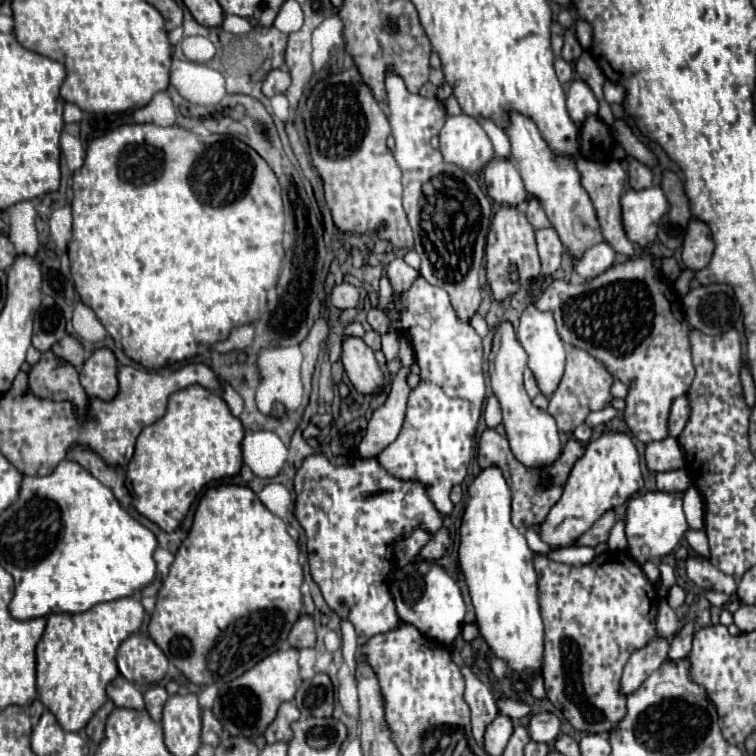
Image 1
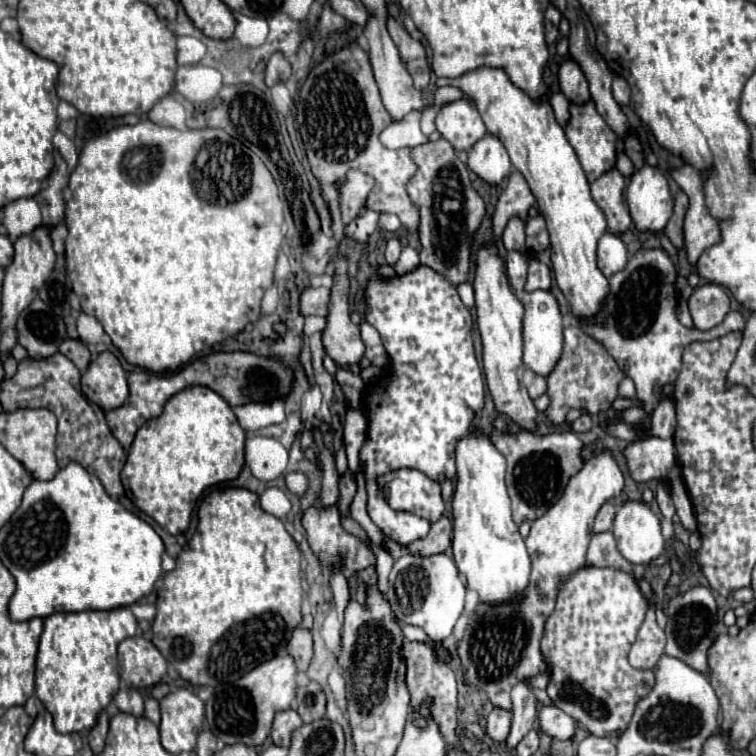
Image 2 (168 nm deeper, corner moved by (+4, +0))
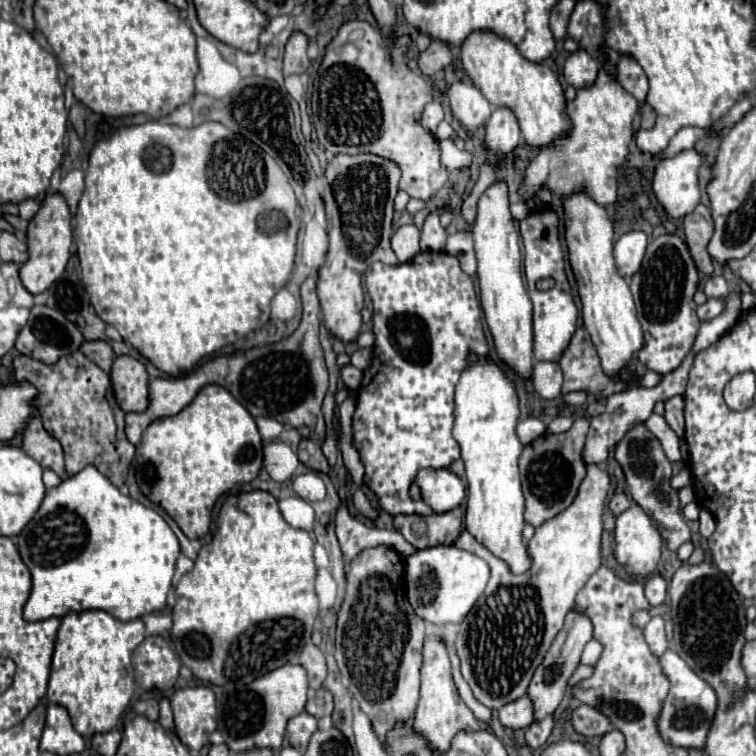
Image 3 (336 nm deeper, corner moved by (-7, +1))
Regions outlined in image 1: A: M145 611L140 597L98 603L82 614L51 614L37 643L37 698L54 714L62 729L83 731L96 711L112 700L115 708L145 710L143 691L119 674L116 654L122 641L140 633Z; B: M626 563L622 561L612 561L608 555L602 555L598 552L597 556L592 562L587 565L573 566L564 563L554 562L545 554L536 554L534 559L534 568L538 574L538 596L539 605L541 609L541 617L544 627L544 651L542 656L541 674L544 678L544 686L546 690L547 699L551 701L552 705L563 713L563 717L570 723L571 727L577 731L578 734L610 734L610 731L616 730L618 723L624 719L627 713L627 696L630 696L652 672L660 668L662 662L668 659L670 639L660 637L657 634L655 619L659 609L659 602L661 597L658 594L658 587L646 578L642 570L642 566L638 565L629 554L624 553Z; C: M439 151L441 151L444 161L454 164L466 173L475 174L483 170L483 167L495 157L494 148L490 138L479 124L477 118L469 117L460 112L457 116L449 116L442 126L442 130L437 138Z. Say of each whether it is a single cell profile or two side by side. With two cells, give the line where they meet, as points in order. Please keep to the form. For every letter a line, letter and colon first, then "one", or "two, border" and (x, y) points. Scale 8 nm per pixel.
A: two, border (118, 673), (106, 686), (105, 693), (109, 699)
B: two, border (656, 634), (645, 644), (637, 648), (625, 662), (620, 677), (620, 689), (627, 695)
C: one

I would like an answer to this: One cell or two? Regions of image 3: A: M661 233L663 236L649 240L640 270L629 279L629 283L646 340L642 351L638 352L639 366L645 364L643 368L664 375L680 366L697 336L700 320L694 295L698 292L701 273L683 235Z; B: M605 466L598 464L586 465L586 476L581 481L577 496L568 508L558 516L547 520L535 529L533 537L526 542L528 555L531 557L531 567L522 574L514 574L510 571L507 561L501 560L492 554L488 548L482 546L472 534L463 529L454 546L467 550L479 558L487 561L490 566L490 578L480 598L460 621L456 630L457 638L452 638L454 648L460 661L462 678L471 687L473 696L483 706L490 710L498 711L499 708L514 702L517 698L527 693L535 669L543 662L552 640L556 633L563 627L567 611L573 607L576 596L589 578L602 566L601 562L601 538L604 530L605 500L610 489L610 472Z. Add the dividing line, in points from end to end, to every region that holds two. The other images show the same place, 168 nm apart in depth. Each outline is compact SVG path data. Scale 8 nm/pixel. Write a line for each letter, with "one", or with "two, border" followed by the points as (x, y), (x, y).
A: one
B: one

